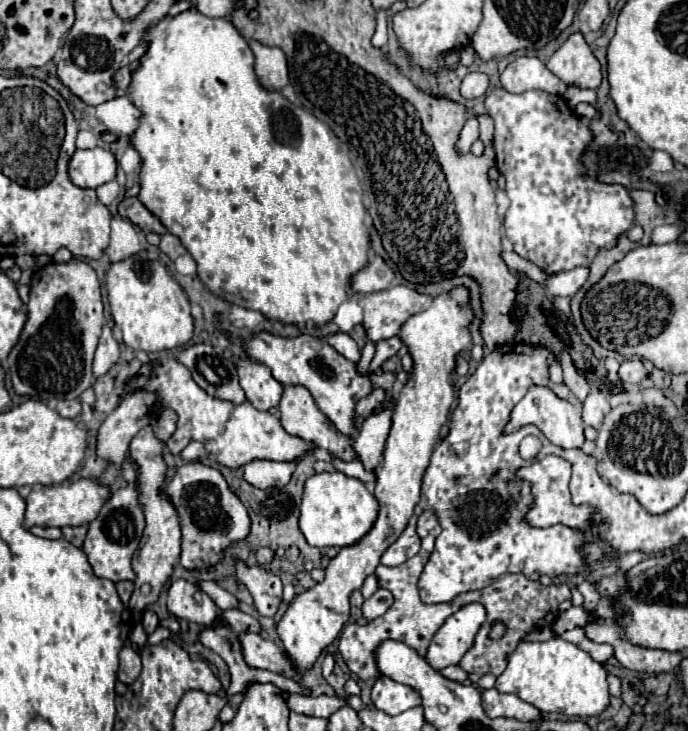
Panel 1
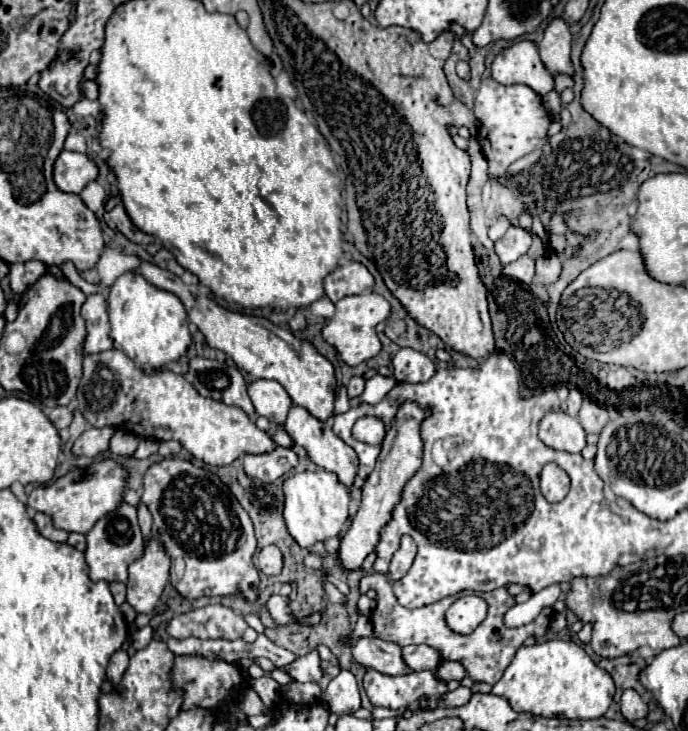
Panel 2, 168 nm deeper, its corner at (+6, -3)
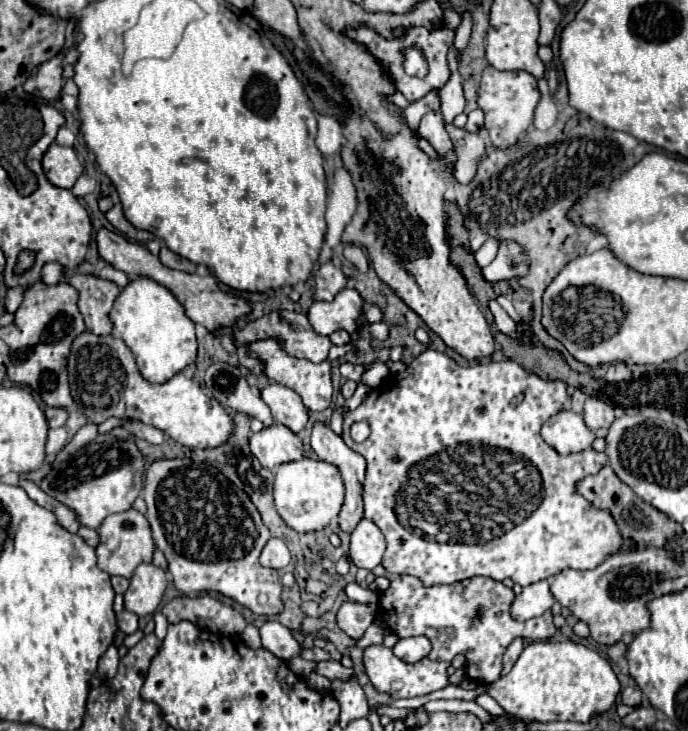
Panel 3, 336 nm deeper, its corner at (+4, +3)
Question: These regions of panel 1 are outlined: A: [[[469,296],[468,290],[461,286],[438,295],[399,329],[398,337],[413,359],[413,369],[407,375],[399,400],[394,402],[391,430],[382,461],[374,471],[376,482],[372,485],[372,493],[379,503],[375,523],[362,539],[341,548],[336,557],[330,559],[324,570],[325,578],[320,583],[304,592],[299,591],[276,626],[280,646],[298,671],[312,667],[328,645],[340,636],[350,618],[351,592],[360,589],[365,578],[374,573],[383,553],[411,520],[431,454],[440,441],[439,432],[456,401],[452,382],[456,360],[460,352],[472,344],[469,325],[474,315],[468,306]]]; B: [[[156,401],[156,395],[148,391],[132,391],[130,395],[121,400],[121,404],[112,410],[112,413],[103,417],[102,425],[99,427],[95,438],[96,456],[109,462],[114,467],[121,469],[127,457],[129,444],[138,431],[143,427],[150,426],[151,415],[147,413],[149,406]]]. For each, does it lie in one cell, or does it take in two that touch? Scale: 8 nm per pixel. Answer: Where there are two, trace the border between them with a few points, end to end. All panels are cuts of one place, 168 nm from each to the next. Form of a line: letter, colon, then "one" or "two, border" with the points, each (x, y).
A: one
B: one

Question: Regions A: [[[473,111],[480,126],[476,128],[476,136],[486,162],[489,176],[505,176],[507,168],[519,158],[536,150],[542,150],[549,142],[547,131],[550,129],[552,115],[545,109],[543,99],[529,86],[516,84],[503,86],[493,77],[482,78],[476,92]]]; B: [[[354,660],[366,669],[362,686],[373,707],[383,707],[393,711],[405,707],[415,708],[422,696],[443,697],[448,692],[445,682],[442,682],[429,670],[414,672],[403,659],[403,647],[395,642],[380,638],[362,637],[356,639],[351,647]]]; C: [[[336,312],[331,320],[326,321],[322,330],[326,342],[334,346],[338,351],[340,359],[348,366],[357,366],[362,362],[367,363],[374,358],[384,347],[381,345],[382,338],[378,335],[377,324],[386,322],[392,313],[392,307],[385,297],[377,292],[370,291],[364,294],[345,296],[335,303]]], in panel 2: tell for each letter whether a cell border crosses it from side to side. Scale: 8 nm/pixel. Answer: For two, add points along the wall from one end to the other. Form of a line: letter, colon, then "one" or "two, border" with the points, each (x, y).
A: one
B: two, border (366, 669), (376, 669), (381, 673), (393, 676), (404, 675), (413, 671)
C: one

